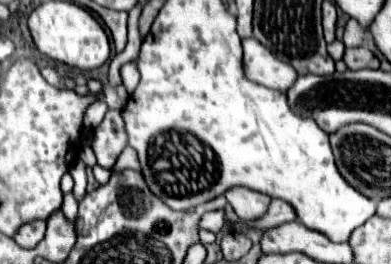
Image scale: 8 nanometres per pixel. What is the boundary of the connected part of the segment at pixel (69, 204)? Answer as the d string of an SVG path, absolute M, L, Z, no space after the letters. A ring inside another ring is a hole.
M66 194L66 196L64 196L62 212L64 212L64 216L68 218L68 222L74 224L74 220L76 220L76 212L78 212L78 204L76 204L76 200L74 200L72 194Z

